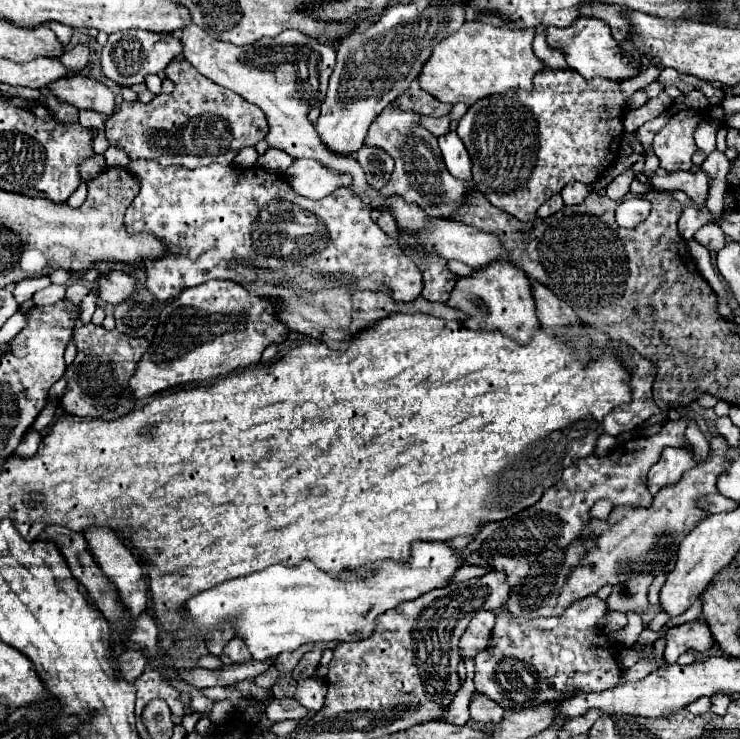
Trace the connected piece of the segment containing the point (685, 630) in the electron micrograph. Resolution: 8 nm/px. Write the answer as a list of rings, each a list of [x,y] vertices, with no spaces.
[[[693,620],[681,626],[673,626],[665,634],[665,654],[663,654],[665,664],[675,664],[679,654],[691,648],[705,652],[713,646],[713,642],[715,640],[709,628],[705,626],[705,620]]]

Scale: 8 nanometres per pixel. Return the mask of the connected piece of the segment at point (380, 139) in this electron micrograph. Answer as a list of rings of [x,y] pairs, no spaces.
[[[387,106],[383,114],[379,114],[369,126],[365,144],[383,148],[395,160],[395,170],[391,174],[391,180],[387,182],[387,186],[381,188],[383,194],[401,194],[407,202],[415,202],[421,208],[425,208],[429,216],[449,218],[455,206],[463,202],[467,188],[475,186],[475,182],[453,178],[447,172],[441,158],[441,150],[437,146],[437,138],[429,130],[417,124],[417,116],[419,114],[415,112],[403,112],[395,106]]]

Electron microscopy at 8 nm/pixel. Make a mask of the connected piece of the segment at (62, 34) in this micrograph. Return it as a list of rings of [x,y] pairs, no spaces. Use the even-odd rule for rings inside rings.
[[[47,22],[47,26],[55,32],[55,36],[59,38],[61,44],[67,44],[71,40],[71,34],[73,34],[73,28],[65,26],[65,24],[59,24],[59,22]]]

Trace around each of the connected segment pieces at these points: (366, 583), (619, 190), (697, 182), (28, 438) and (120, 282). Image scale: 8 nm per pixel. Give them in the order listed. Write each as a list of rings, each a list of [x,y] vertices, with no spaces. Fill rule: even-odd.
[[[413,542],[409,562],[375,562],[375,570],[371,576],[359,576],[353,570],[343,570],[337,578],[333,578],[331,574],[317,570],[311,560],[305,560],[293,568],[287,568],[285,564],[275,564],[261,572],[253,572],[237,580],[227,580],[205,592],[199,592],[185,602],[185,614],[197,628],[201,642],[209,640],[211,630],[229,624],[235,630],[235,636],[245,640],[251,656],[255,660],[265,660],[271,656],[279,656],[281,652],[293,652],[303,644],[313,644],[319,640],[353,640],[353,636],[365,638],[373,632],[373,620],[377,614],[395,608],[403,600],[415,600],[433,588],[445,586],[459,566],[461,560],[457,556],[457,550],[447,546],[445,542]]]
[[[631,169],[626,170],[606,187],[606,195],[612,200],[621,200],[629,192],[630,184],[633,180],[634,172]]]
[[[657,168],[657,172],[649,178],[649,182],[653,184],[655,190],[683,190],[691,200],[695,200],[697,204],[705,204],[707,200],[707,190],[709,190],[709,176],[703,174],[701,170],[697,174],[693,172],[665,172],[663,168]]]
[[[29,430],[29,432],[23,436],[21,444],[17,446],[15,456],[33,456],[33,454],[37,454],[39,444],[41,444],[41,436],[39,436],[39,432]]]
[[[111,272],[107,278],[101,278],[97,292],[99,298],[111,304],[125,302],[125,298],[133,298],[135,294],[135,278],[131,278],[125,272]]]

